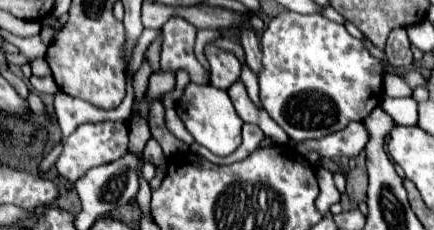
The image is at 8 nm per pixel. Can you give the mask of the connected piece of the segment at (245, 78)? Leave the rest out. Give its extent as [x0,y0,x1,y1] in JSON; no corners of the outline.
[241,64,261,108]

